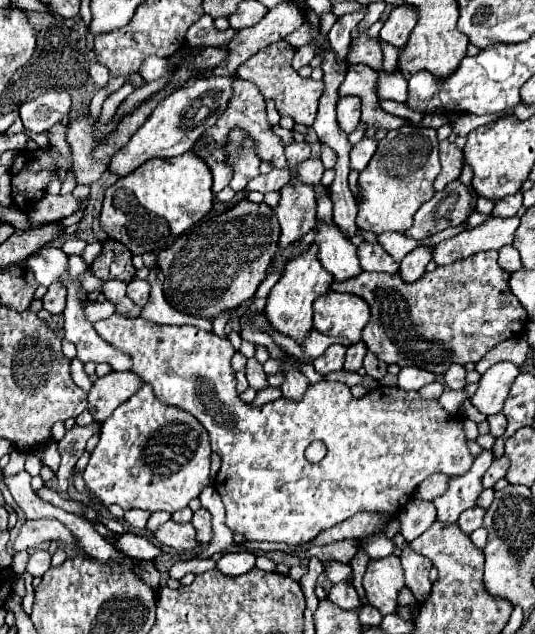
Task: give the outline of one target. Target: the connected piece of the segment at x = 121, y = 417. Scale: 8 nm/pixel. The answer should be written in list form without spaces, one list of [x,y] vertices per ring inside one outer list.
[[[143,383],[143,387],[135,395],[121,403],[111,413],[111,417],[103,421],[99,443],[91,453],[89,465],[83,473],[83,481],[91,497],[97,497],[105,507],[119,505],[123,511],[145,509],[149,513],[153,511],[175,513],[187,507],[189,501],[195,499],[205,487],[213,485],[213,479],[209,475],[209,463],[211,445],[205,427],[201,427],[201,423],[197,423],[197,419],[193,419],[193,415],[189,415],[187,411],[163,405],[153,395],[153,389],[147,383]]]

